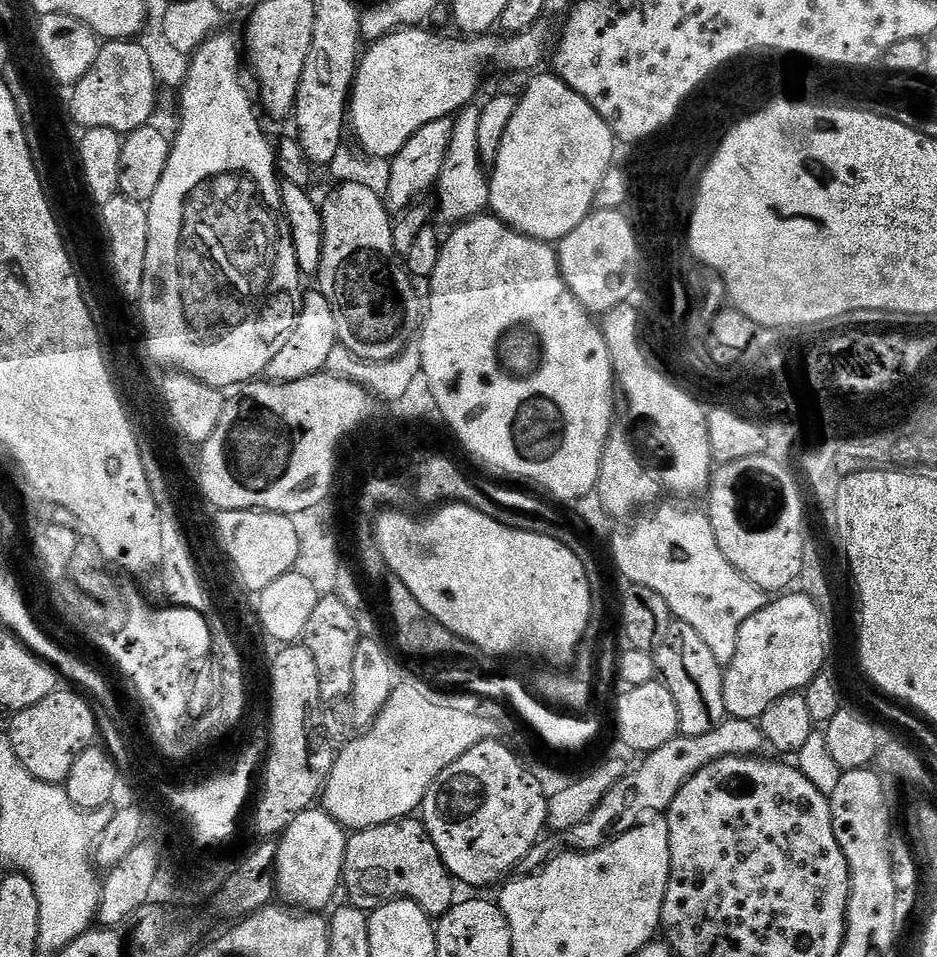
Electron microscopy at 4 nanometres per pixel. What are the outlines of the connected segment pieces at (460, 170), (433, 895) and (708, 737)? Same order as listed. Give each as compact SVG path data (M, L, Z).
M469 106L455 117L453 137L450 138L449 152L446 154L445 165L441 168L438 181L440 190L440 216L449 220L449 225L463 224L476 216L483 216L489 211L490 176L486 165L478 154L478 118L480 108Z
M405 818L390 824L379 824L373 828L361 828L348 836L348 845L344 855L343 891L348 891L347 903L353 908L371 914L375 908L391 900L409 900L418 906L427 916L439 918L446 915L452 905L457 903L457 881L438 854L438 846L430 838L423 819Z
M726 718L707 734L677 734L670 738L670 742L666 742L666 746L658 746L658 750L647 753L641 759L644 761L633 772L632 769L627 771L614 790L606 794L602 802L598 802L598 810L594 810L594 814L590 814L590 818L582 822L582 826L574 826L574 830L557 832L539 840L530 854L526 854L519 871L524 874L538 872L562 852L593 852L605 848L611 840L626 834L649 814L667 813L678 790L682 790L682 786L686 786L686 782L690 782L690 778L698 774L698 770L710 766L710 762L718 762L727 756L754 756L763 753L765 748L764 735L755 720Z

